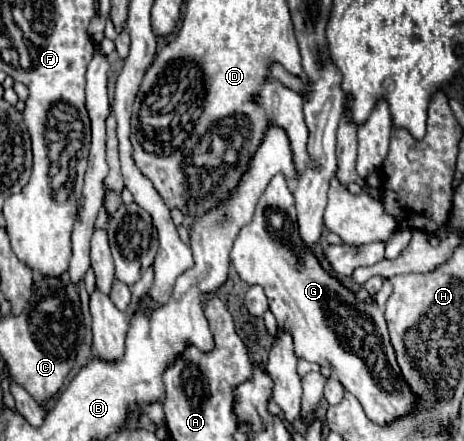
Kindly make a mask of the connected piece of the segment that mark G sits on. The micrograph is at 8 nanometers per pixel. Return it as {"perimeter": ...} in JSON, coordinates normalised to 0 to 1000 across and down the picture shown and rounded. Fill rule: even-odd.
{"perimeter":[[[591,397],[578,415],[573,433],[560,442],[547,497],[526,510],[500,560],[500,596],[513,624],[534,646],[565,646],[582,705],[591,710],[599,741],[616,746],[634,764],[634,800],[647,814],[677,819],[685,828],[711,832],[720,855],[754,887],[780,918],[789,946],[815,964],[841,964],[849,950],[875,946],[901,927],[901,896],[884,887],[875,859],[866,859],[866,841],[853,823],[853,805],[836,764],[836,741],[828,728],[828,710],[810,687],[772,683],[759,660],[737,651],[724,633],[716,633],[672,578],[672,569],[647,546],[642,510],[638,510],[638,474],[634,447],[621,433],[612,397]]]}

